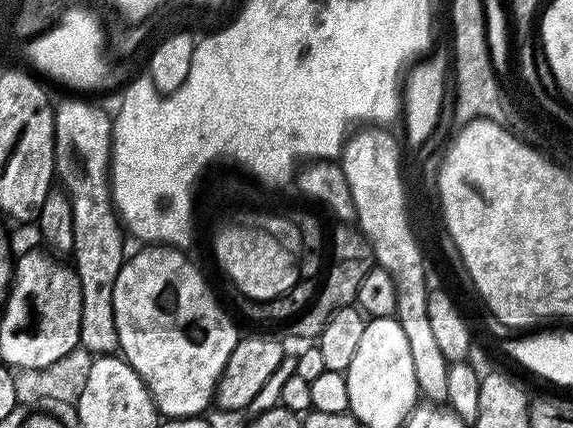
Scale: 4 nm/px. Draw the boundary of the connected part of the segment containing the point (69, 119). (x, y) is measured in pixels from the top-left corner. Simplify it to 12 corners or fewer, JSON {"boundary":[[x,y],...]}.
{"boundary":[[55,109],[55,175],[73,206],[84,351],[119,352],[125,229],[111,200],[110,115]]}

